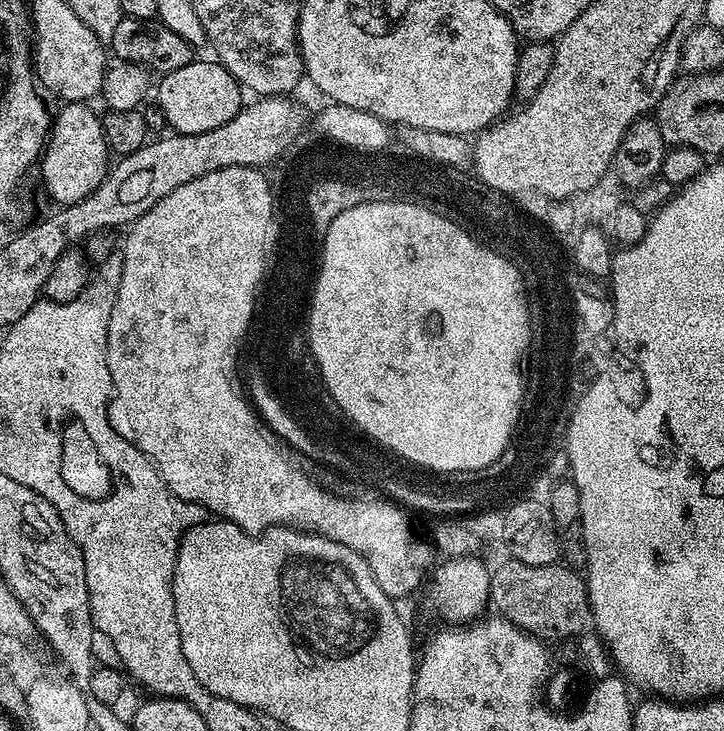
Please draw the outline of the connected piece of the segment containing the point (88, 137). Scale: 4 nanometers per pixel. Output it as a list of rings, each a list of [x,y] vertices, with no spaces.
[[[88,102],[65,103],[64,109],[57,116],[55,113],[54,119],[51,121],[48,143],[44,145],[44,151],[38,161],[38,173],[40,172],[40,180],[44,183],[49,198],[57,200],[57,205],[67,206],[86,199],[103,182],[104,177],[110,171],[110,160],[108,164],[110,149],[104,137],[104,126],[101,117],[92,113],[92,106]]]

